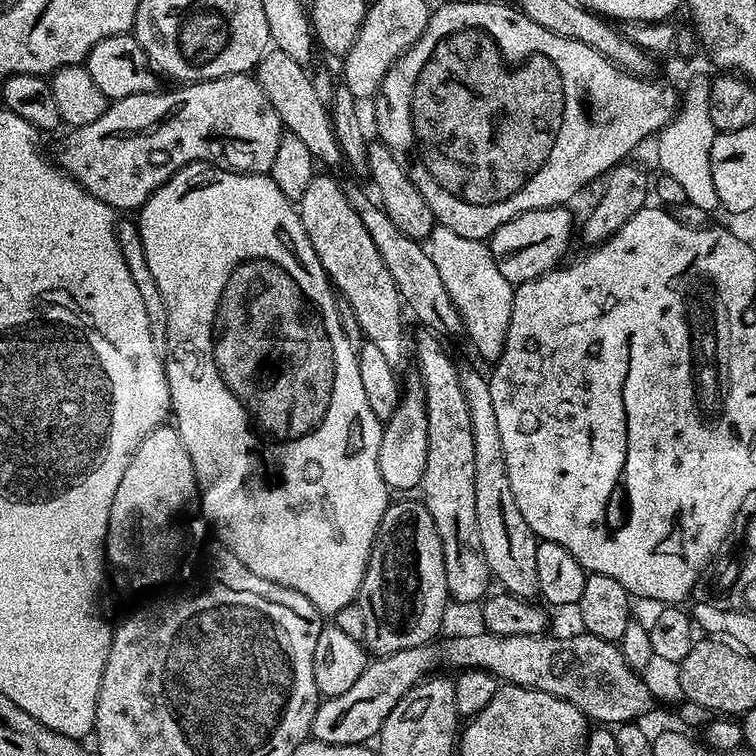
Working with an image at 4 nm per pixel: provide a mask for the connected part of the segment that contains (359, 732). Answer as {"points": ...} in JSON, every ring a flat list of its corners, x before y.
{"points":[[426,643,410,650,398,650,394,654,368,662,350,690,343,691,337,697,321,699,317,704,311,739,321,740,323,744,361,746,375,741,390,710,394,710,400,699,433,671,432,647,431,643]]}

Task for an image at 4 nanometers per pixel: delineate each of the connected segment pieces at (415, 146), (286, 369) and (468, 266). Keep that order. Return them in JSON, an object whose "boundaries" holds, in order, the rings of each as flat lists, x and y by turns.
{"boundaries":[[[419,37,412,48,385,74,374,100,376,128,380,131,379,143,392,151,396,161,406,170,410,182,414,182,414,186,432,184,432,188,440,188,436,172,428,168,428,156,424,156,424,140,420,140,420,128,416,128,416,88,420,88,420,76,424,76,424,68,428,68,428,64,432,64,432,56,440,52,440,44,448,44,448,40,423,40]],[[197,162,179,168,139,209,138,216,148,269,154,274,154,282,158,282,158,290,162,290,162,302,166,302,168,311,164,373,172,395,171,415,174,420,176,416,175,430,182,438,182,446,186,446,186,454,190,454,203,511,211,527,213,524,217,534,224,539,221,540,223,547,230,549,245,566,254,570,254,574,290,590,298,590,298,594,310,598,322,614,335,614,360,595,372,543,376,541,376,531,390,503,390,490,378,470,378,446,384,433,382,422,374,410,366,406,366,394,362,390,356,361,357,349,343,333,332,282,314,254,314,246,302,226,300,213,293,201,285,198,282,190,274,186,271,175,213,170,207,163]],[[437,223,426,241,430,262,442,277,442,286,454,302,464,323,466,336,472,339,476,352,484,360,495,362,500,359,512,313,514,286,498,270,492,257,492,249,485,241,462,238,454,234,445,224]]]}

